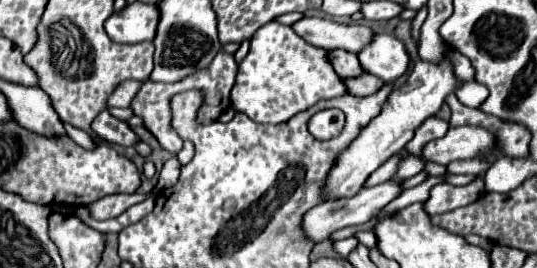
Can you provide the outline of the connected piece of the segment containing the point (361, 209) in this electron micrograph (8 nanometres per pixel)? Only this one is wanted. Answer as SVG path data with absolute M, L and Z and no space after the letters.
M391 178L379 186L373 188L361 188L361 192L357 192L353 198L341 198L341 200L331 200L325 204L319 204L315 208L311 208L301 222L301 230L305 232L305 238L313 240L315 244L329 240L333 232L345 228L345 226L353 226L353 224L365 224L367 220L371 220L373 216L377 216L391 200L395 200L401 192L403 192L403 180Z

